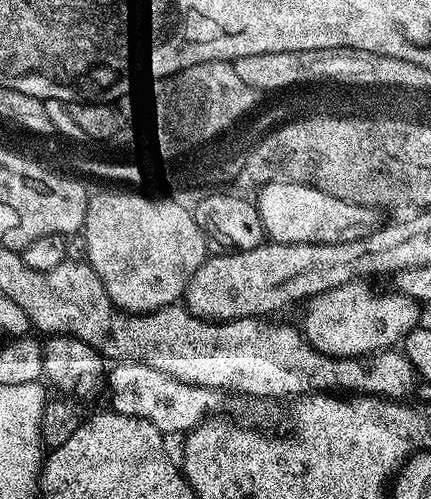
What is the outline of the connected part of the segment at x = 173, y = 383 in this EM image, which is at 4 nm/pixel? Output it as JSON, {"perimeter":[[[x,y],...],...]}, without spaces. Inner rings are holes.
{"perimeter":[[[129,361],[113,364],[106,377],[107,383],[112,388],[111,412],[146,419],[165,435],[187,435],[202,422],[219,414],[216,413],[220,409],[217,390],[182,383],[170,375],[162,375],[162,371],[154,371],[154,367]]]}

